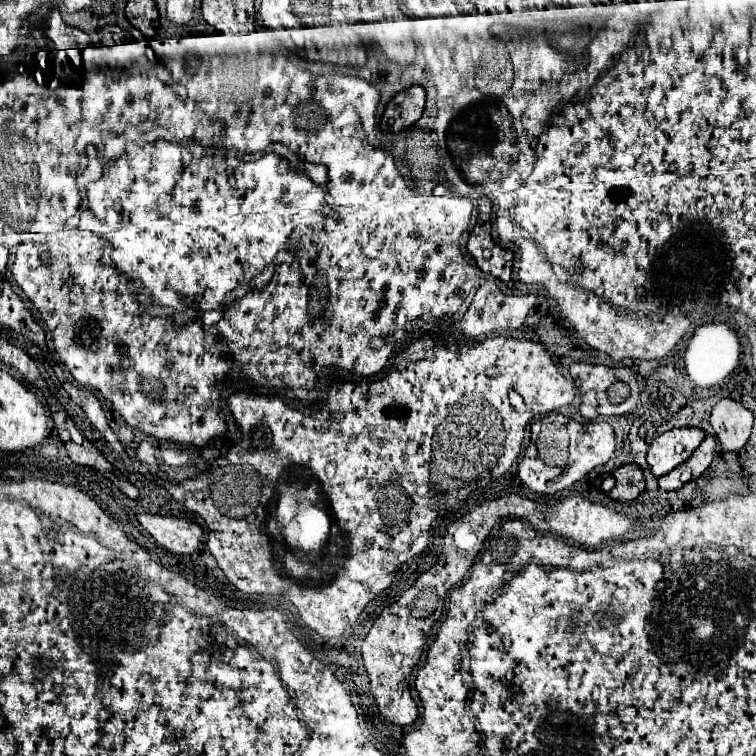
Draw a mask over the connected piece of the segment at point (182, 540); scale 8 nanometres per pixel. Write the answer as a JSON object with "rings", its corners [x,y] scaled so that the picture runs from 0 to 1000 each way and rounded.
{"rings":[[[187,679],[184,692],[205,710],[210,721],[218,726],[237,731],[237,734],[250,734],[261,729],[269,700],[250,689],[250,687],[234,687],[234,684],[213,684],[213,681],[200,681],[200,679]]]}

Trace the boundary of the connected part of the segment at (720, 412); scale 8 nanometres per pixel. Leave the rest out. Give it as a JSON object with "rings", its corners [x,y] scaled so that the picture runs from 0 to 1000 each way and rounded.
{"rings":[[[954,528],[940,544],[940,565],[956,597],[978,597],[993,573],[996,546],[978,530]]]}

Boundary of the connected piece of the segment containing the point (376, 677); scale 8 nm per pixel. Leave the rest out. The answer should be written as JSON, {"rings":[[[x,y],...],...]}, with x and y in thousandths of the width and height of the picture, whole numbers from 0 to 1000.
{"rings":[[[520,798],[516,803],[522,803],[520,816],[496,819],[485,843],[478,851],[478,869],[480,869],[485,896],[488,896],[488,914],[499,925],[499,938],[501,938],[504,948],[520,959],[541,962],[552,954],[552,946],[554,946],[552,933],[541,914],[541,896],[544,896],[546,882],[552,882],[557,874],[557,866],[560,866],[560,858],[565,851],[565,837],[573,832],[573,824],[581,816],[575,816],[570,811],[570,816],[554,819],[554,824],[552,824],[552,819],[546,813],[538,816],[538,811],[544,811],[544,808],[530,806],[528,798]]]}

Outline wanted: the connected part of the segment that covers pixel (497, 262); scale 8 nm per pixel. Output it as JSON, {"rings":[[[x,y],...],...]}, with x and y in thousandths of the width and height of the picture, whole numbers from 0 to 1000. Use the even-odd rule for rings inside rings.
{"rings":[[[652,327],[649,329],[649,340],[639,340],[636,335],[626,337],[634,356],[642,358],[642,361],[649,361],[652,366],[663,369],[671,380],[679,380],[679,372],[676,372],[676,351],[679,351],[679,332],[673,329],[663,329],[663,327]]]}

